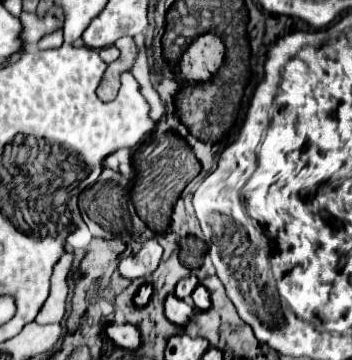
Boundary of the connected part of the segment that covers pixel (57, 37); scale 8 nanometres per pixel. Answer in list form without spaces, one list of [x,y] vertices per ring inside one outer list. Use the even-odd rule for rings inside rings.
[[[55,31],[51,35],[45,35],[41,41],[39,41],[39,49],[55,49],[63,43],[63,33],[61,31]]]

